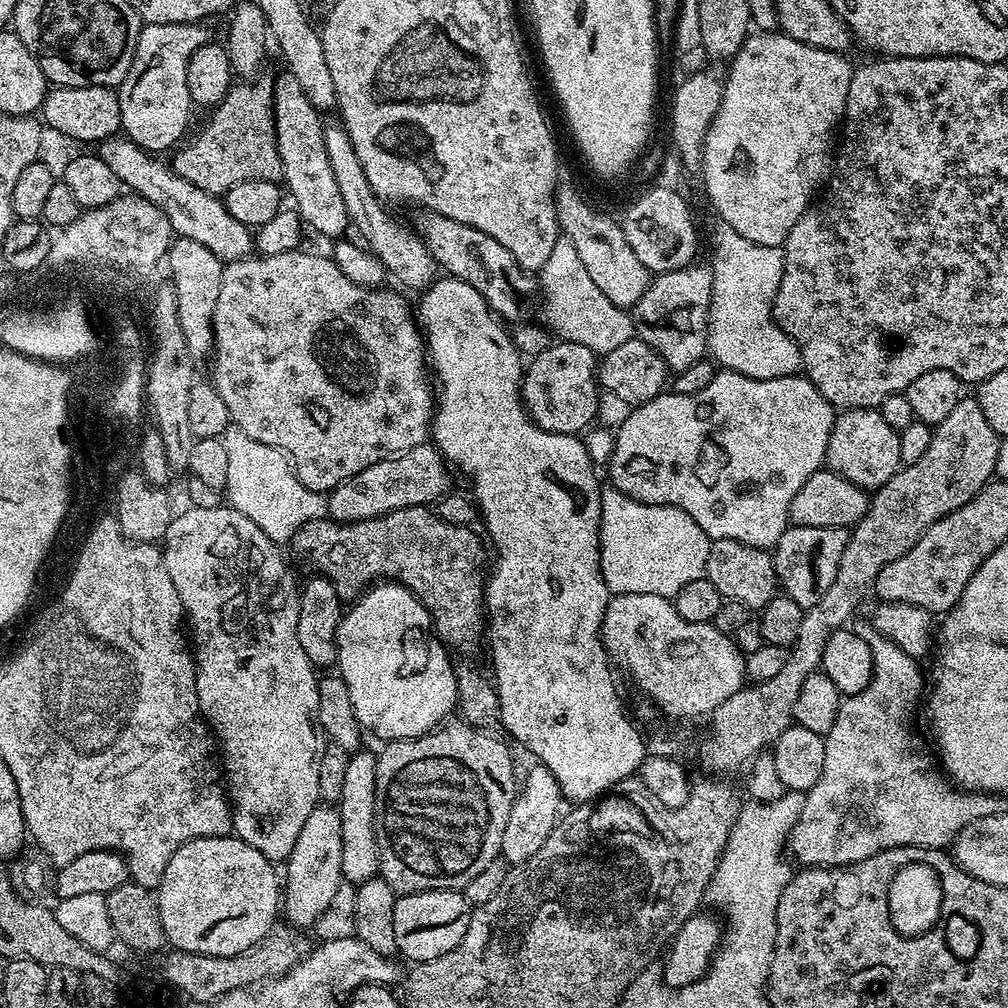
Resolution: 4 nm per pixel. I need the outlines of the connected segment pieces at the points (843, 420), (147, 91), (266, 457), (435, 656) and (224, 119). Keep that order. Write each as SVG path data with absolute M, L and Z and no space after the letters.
M845 408L837 415L830 430L827 467L865 490L880 488L902 467L898 454L899 437L877 409Z
M203 23L144 24L141 27L132 65L118 91L123 135L146 152L164 154L160 152L175 149L185 139L188 115L194 111L188 89L188 63L194 50L209 43L210 36L204 28L207 27Z
M229 426L222 439L226 446L224 492L227 503L246 514L246 518L250 518L250 522L254 522L254 526L258 526L258 530L262 530L262 534L266 534L273 542L291 541L293 534L306 522L319 520L327 513L327 495L302 486L292 469L292 461L277 448L254 442L250 434L235 426Z
M376 582L371 585L351 605L352 608L343 613L340 618L340 625L336 631L336 651L338 653L338 674L346 682L346 690L350 690L350 702L354 702L354 714L358 718L361 729L365 733L373 732L376 736L381 736L381 741L405 740L406 738L414 738L415 736L424 736L427 732L433 731L441 722L449 719L448 711L457 707L456 702L456 669L454 660L451 660L449 649L443 640L436 635L432 627L432 615L426 610L426 606L418 599L410 590L406 590L395 582Z
M257 75L251 82L233 83L226 98L211 109L212 117L205 122L204 129L192 141L189 139L175 149L176 157L170 160L171 171L211 196L219 197L238 182L283 181L273 116L273 77L264 75Z

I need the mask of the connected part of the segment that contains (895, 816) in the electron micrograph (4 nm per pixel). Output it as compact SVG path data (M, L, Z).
M864 622L864 625L859 625L858 631L860 637L870 646L874 670L870 678L870 686L866 686L866 690L862 690L853 696L845 696L841 699L838 718L834 718L834 726L830 726L830 730L823 737L820 777L818 778L818 782L814 782L814 786L808 789L804 797L802 814L792 828L790 837L791 855L792 852L796 855L797 865L800 866L835 868L837 864L862 862L882 850L890 850L891 848L944 848L945 846L951 845L952 841L956 839L956 836L962 829L968 827L969 824L972 824L978 818L988 816L992 812L997 811L998 808L998 804L996 804L997 797L995 795L985 794L979 790L961 790L951 783L948 783L949 785L944 784L945 777L939 771L937 771L938 773L932 772L932 764L928 761L927 754L922 749L916 748L916 736L912 733L912 715L916 712L916 703L919 700L921 703L922 697L926 692L926 676L920 673L920 668L916 665L919 664L917 657L906 654L906 650L902 650L897 644L890 642L890 638L883 636L877 628L872 627L871 623Z

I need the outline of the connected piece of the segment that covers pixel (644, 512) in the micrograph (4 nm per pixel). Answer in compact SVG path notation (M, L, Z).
M611 486L605 487L600 494L600 569L604 575L604 581L608 587L609 593L630 594L656 594L674 598L678 594L678 590L682 590L682 586L686 586L686 582L694 582L702 580L706 577L706 562L710 558L710 546L713 540L706 534L706 530L702 530L702 526L698 526L698 522L694 522L694 518L690 518L690 514L686 514L680 508L675 508L669 504L643 504L640 500L630 498L626 494L619 492Z

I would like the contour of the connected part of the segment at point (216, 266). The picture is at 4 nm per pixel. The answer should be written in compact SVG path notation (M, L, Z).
M185 236L173 239L168 248L166 265L172 288L178 294L178 322L182 322L182 335L193 361L207 357L212 351L212 323L214 306L218 306L218 290L222 290L222 270L225 261L218 259L202 242L194 242Z

